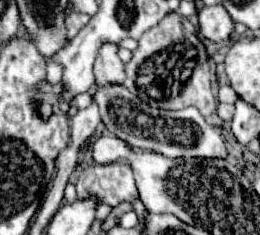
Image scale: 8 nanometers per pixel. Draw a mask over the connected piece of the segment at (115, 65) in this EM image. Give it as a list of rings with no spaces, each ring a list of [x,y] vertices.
[[[103,43],[99,57],[95,59],[95,77],[99,85],[107,83],[123,83],[125,73],[123,73],[123,63],[117,55],[117,43]]]

